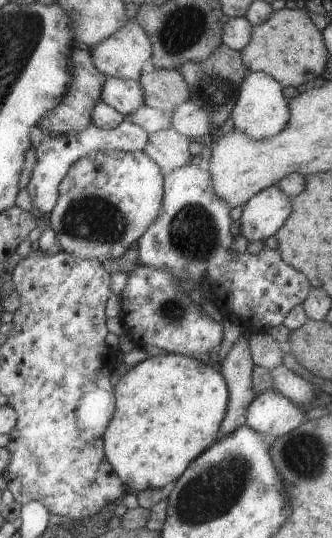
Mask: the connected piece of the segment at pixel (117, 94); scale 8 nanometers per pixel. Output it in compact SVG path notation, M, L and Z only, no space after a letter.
M107 76L104 86L101 86L101 101L115 108L123 117L135 108L144 106L144 90L134 79L121 79Z

